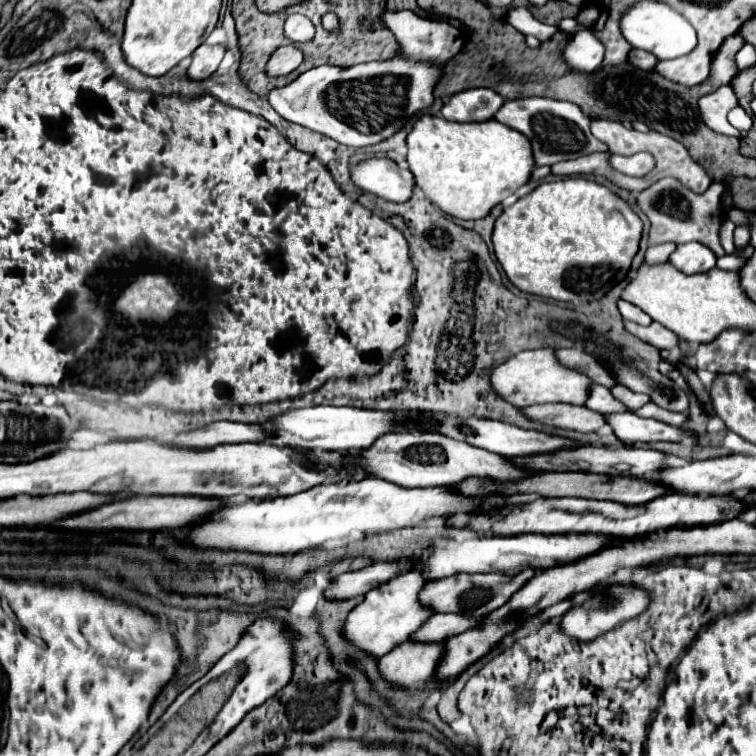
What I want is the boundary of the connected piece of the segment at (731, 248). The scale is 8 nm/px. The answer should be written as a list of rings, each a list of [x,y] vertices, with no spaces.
[[[724,217],[724,220],[722,222],[722,226],[720,228],[720,242],[722,247],[724,248],[726,254],[730,255],[733,254],[735,251],[735,245],[734,245],[734,230],[735,230],[735,225],[734,223],[729,220],[729,218]]]

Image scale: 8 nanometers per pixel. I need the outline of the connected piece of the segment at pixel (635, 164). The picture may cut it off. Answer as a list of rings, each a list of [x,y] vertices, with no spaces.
[[[611,153],[609,157],[609,165],[623,173],[623,175],[631,175],[631,177],[643,177],[647,175],[653,167],[655,167],[655,159],[649,153],[635,153],[635,155],[615,155]]]

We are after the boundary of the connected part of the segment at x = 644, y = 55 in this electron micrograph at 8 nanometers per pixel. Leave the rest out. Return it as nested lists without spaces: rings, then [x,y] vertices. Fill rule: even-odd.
[[[631,49],[627,61],[633,65],[633,67],[639,67],[643,71],[653,71],[655,63],[657,63],[657,57],[653,53],[647,53],[647,51],[641,51],[641,49]]]

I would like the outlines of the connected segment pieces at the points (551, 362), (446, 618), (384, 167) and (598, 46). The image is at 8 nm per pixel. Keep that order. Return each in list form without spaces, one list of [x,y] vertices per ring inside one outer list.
[[[535,349],[535,351],[523,351],[509,361],[501,363],[493,369],[489,375],[491,389],[495,395],[501,395],[507,403],[511,403],[517,409],[529,407],[529,405],[543,405],[543,403],[569,403],[569,405],[583,405],[589,397],[591,379],[585,375],[579,375],[571,369],[565,369],[557,363],[553,349]]]
[[[437,613],[431,615],[423,627],[419,627],[413,635],[409,635],[411,641],[417,643],[443,643],[447,641],[447,637],[459,635],[467,629],[471,629],[475,623],[479,623],[479,619],[469,619],[469,617],[461,617],[461,615],[451,615],[451,613]]]
[[[363,159],[351,169],[353,183],[381,199],[401,203],[411,195],[411,177],[391,159]]]
[[[583,29],[573,37],[571,45],[565,47],[563,55],[569,67],[589,73],[601,65],[605,55],[605,45],[593,35],[591,29]]]

